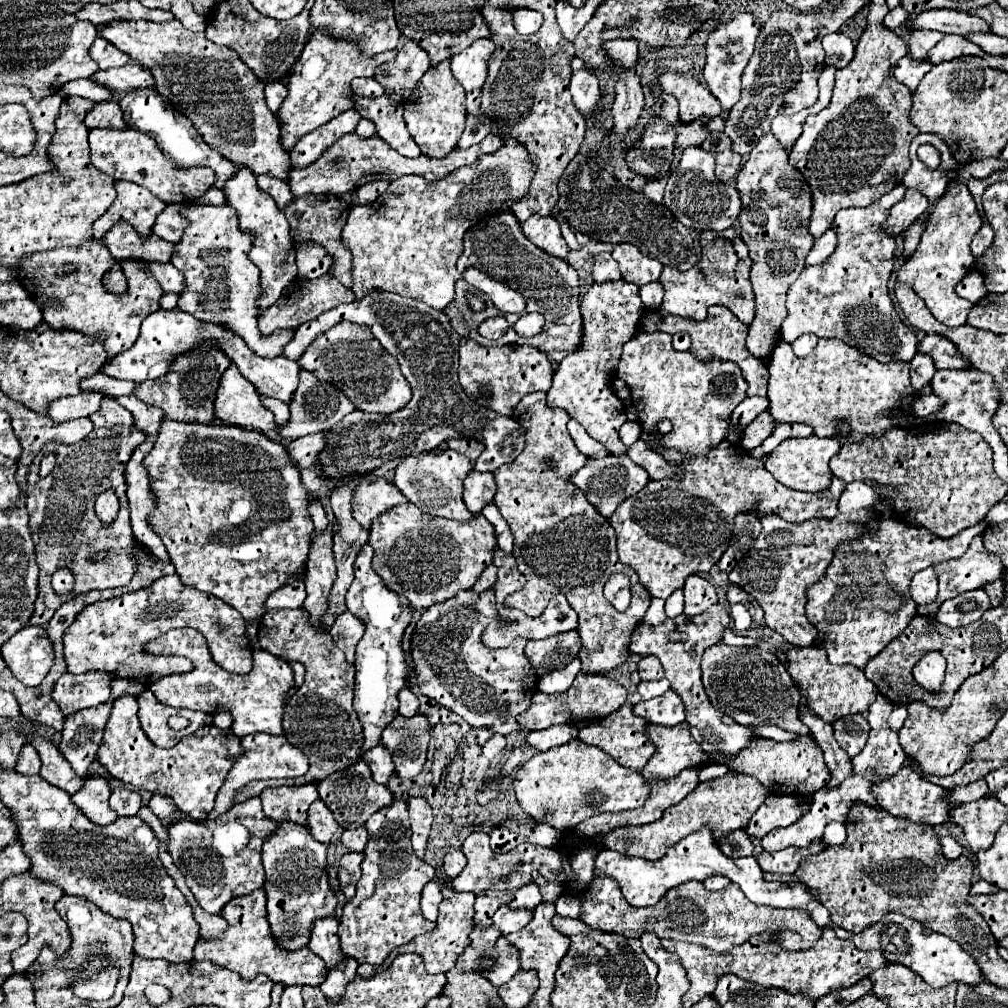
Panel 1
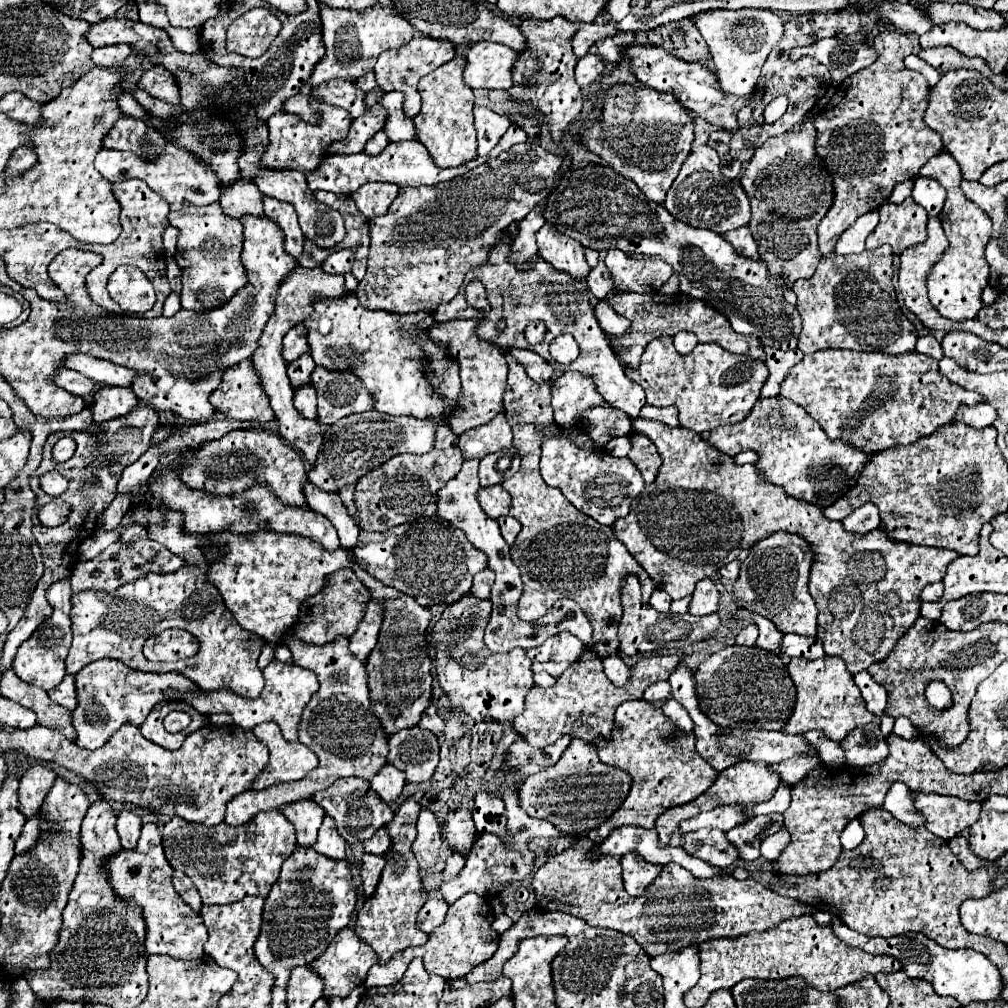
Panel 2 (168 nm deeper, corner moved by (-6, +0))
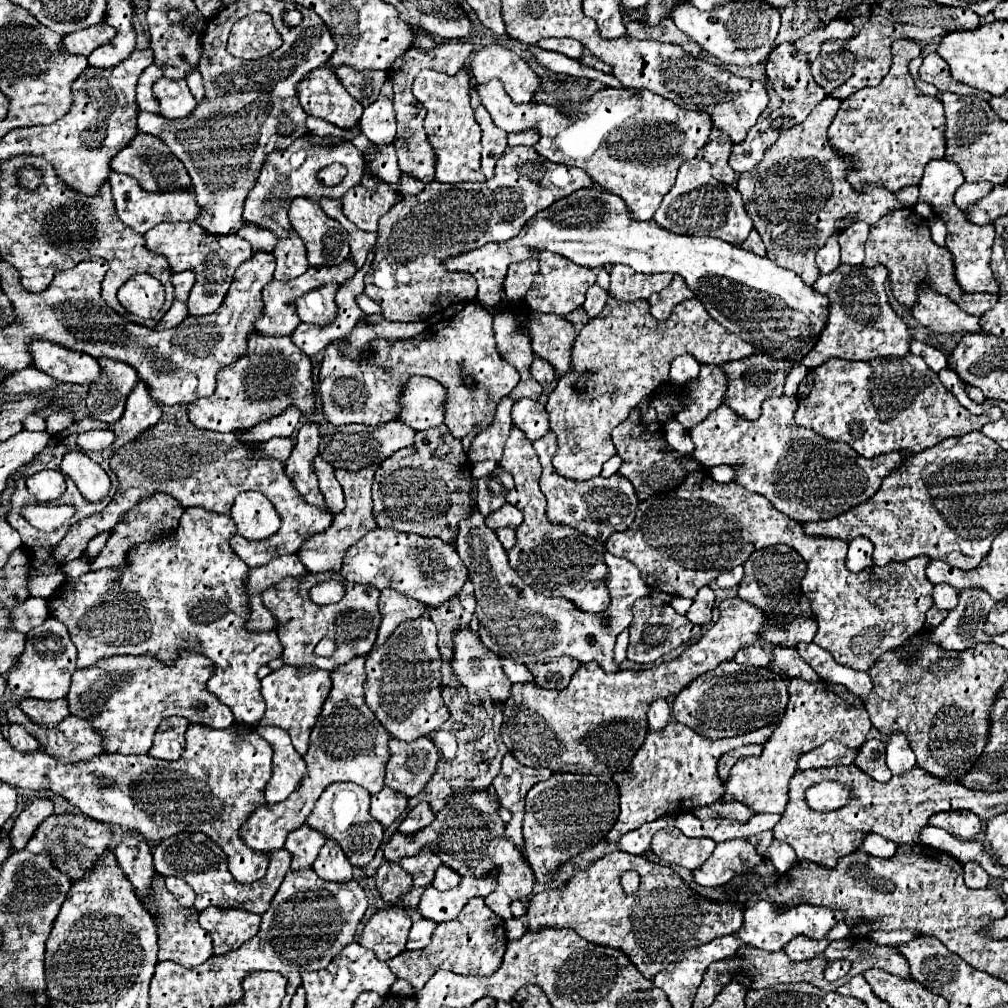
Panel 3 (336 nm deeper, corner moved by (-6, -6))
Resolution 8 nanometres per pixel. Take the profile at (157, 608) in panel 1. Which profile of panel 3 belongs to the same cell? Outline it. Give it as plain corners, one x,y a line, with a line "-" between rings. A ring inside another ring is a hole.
189,507
185,509
185,513
181,515
179,519
179,525
175,527
173,531
173,537
167,537
167,539
151,539
147,543
141,543
141,545
135,545
131,551
127,551
127,563
121,567
121,569
103,569
103,571
89,571
87,575
83,575
83,579
67,579
61,587
57,587
53,591
51,597
47,597
47,609
49,609
49,615
59,619
67,631
69,631
69,637
71,641
75,643
77,647
77,653
79,653
79,659
77,659
77,667
91,667
95,665
99,659
103,657
111,657
111,655
143,655
143,653
151,653
151,655
157,655
163,663
171,663
177,659
177,653
179,651
197,651
205,657
209,657
213,663
215,663
215,675
207,681
207,689
219,697
219,701
223,701
223,705
227,705
233,715
235,715
235,721
237,723
245,723
245,725
257,725
261,719
263,719
263,713
265,713
265,701
261,697
261,685
259,685
259,677
257,677
257,671
261,665
267,665
273,657
281,657
281,643
279,643
279,637
275,631
247,631
245,629
245,623
247,623
247,615
249,615
249,599
247,599
247,571
249,567
235,555
235,551
229,547
229,539
235,535
235,521
229,517
229,515
215,515
211,511
203,511
199,507

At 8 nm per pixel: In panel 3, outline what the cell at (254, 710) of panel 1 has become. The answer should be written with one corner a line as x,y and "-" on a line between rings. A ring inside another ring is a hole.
283,665
277,671
271,671
265,679
261,679
261,695
267,703
265,717
261,725
275,725
289,733
293,747
297,753
305,753
309,747
309,733
315,727
317,715
323,709
323,703
331,691
331,673
323,669
299,669

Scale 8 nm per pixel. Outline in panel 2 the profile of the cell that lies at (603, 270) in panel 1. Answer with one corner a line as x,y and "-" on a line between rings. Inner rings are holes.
599,259
599,263
589,271
589,275
587,275
587,287
589,287
589,291
597,299
603,299
607,293
613,291
611,273
609,273
607,265
603,263
603,259

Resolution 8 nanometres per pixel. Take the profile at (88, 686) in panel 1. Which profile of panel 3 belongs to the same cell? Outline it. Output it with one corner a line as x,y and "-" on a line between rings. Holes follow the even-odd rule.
25,699
25,701
21,701
19,707
33,723
47,727
47,729
59,725
69,715
67,699
59,699
55,703
47,703
47,701
39,701
39,699

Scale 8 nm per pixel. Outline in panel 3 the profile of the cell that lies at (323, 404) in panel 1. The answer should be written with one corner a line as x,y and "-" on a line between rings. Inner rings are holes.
469,303
455,317
427,327
427,331
415,339
401,339
395,343
389,339
377,339
371,343
371,359
367,359
367,363
339,355
339,341
331,343
325,349
319,371
319,391
327,421
333,425
361,423
369,427
395,421
399,413
399,391
403,391
403,379
407,379
407,375
421,375
447,387
445,425
455,437
461,439
471,429
483,431
483,427
493,421
497,403
519,383
517,369
503,361
495,347
491,325
493,317
481,305
-
459,371
473,375
473,389
463,385

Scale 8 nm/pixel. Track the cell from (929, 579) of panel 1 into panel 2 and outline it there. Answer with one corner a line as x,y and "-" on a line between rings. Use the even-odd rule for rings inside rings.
931,583
927,587
923,587
921,591
921,601
937,601
943,593
943,583

